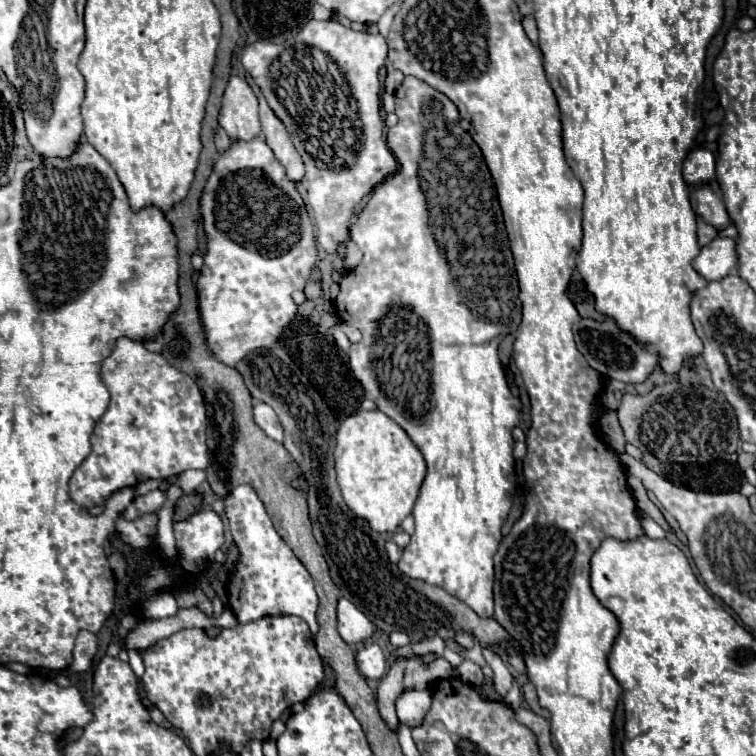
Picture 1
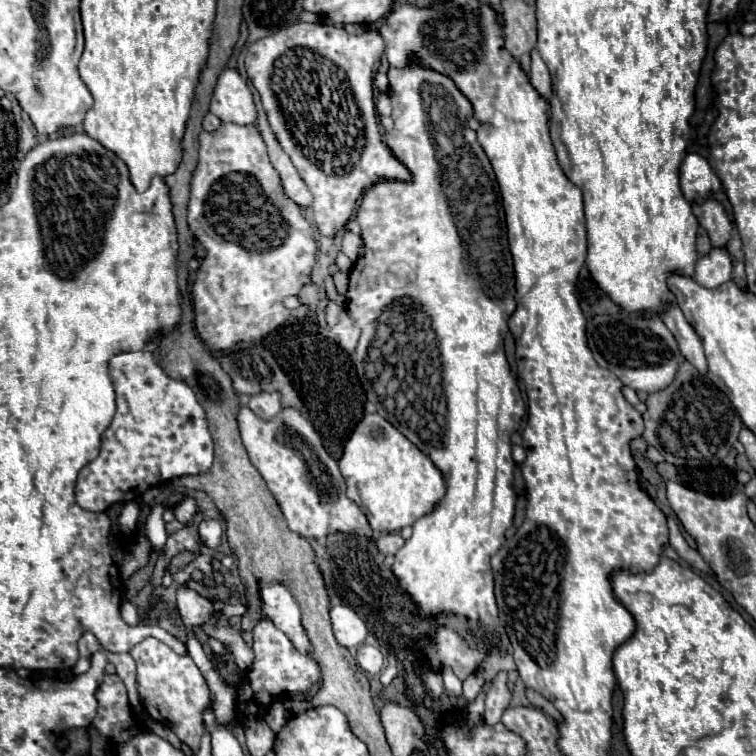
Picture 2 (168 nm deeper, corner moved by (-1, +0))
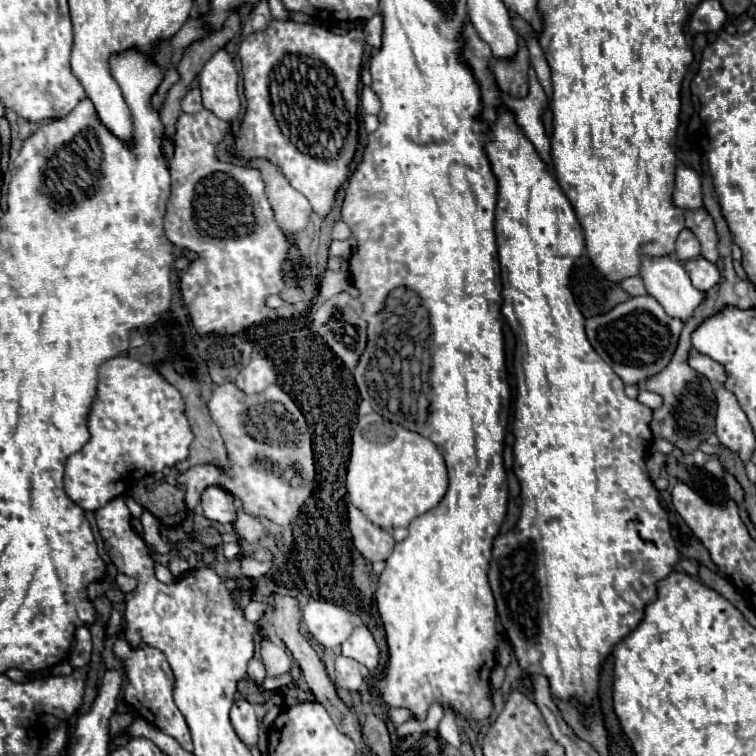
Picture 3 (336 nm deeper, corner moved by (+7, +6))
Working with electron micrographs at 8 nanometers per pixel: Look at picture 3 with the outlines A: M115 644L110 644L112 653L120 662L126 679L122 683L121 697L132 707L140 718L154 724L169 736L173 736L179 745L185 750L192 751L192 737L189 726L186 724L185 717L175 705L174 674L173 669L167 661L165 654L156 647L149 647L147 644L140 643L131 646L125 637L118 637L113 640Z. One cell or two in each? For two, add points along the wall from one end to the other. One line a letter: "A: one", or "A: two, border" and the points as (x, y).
A: one

